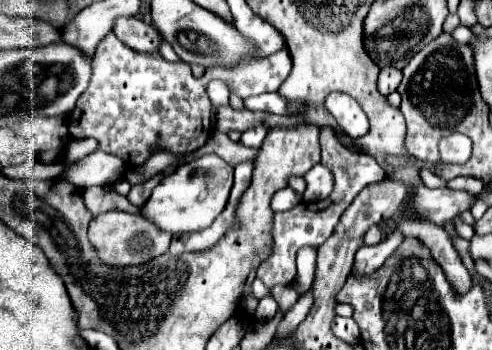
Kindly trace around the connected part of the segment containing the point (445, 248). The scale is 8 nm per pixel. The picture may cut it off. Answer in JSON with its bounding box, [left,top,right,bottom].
[398,218,472,296]

